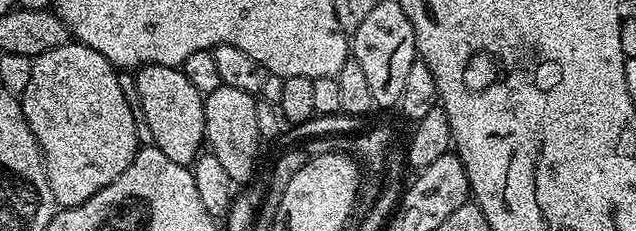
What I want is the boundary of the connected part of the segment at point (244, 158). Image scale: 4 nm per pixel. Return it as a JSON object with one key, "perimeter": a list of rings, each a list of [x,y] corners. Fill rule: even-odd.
{"perimeter":[[[222,83],[219,90],[211,90],[211,94],[205,97],[205,138],[208,147],[235,182],[249,182],[254,179],[253,171],[257,168],[257,144],[262,143],[259,122],[255,119],[257,102],[257,96]]]}

